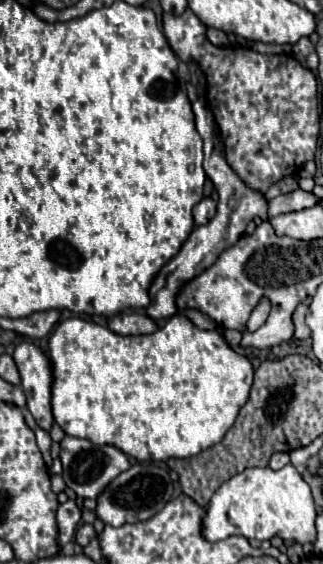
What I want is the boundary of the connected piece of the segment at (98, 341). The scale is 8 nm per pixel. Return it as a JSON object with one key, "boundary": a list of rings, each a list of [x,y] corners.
{"boundary":[[[181,312],[147,336],[121,336],[81,318],[63,320],[49,336],[47,358],[53,372],[51,410],[55,424],[69,436],[87,438],[99,446],[115,446],[143,462],[189,458],[221,442],[239,408],[247,402],[253,384],[251,362],[235,354],[219,330],[199,330]]]}

